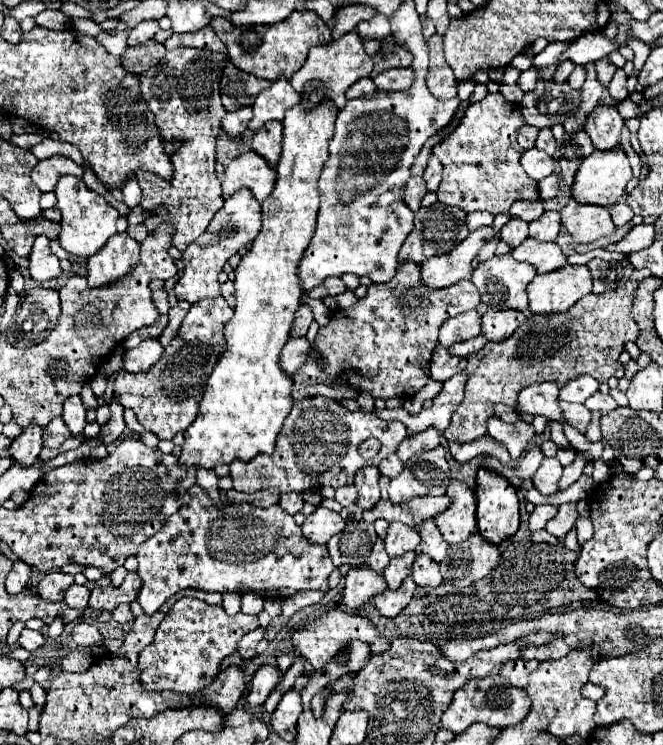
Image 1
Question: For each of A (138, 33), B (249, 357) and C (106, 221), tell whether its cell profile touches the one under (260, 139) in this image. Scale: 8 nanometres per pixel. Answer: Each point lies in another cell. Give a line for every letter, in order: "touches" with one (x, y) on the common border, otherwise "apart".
A: apart
B: touches (280, 143)
C: apart

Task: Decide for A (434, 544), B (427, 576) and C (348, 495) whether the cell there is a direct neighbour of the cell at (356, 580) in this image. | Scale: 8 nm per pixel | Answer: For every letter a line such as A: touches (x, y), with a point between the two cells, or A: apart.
A: apart
B: apart
C: apart

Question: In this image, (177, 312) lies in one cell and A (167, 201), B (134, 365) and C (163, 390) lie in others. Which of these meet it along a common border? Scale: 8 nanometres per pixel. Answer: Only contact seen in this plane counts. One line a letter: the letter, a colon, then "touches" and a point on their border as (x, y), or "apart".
A: apart
B: touches (161, 343)
C: touches (180, 326)

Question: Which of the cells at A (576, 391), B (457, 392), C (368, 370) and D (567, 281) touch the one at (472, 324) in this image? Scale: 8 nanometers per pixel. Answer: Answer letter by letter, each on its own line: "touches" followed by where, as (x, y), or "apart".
A: apart
B: apart
C: touches (450, 318)
D: apart

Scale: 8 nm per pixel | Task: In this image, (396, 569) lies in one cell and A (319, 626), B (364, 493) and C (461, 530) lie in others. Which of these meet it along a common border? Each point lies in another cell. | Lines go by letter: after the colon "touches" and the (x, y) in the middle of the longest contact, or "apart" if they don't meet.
A: apart
B: apart
C: apart

